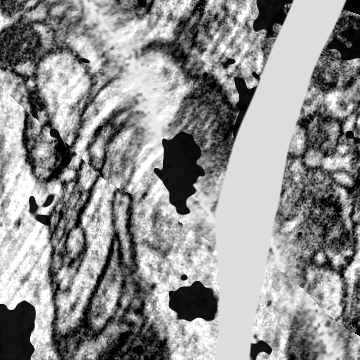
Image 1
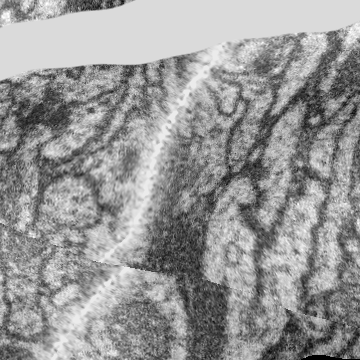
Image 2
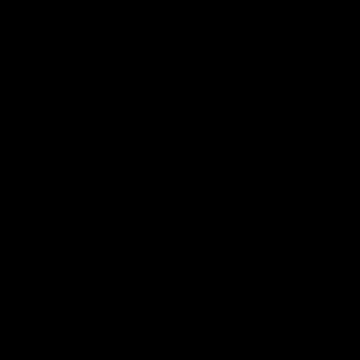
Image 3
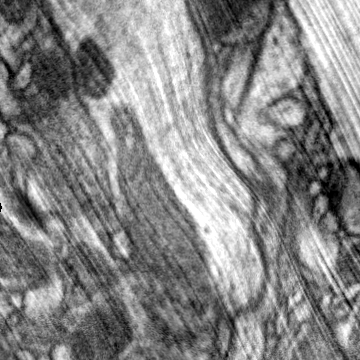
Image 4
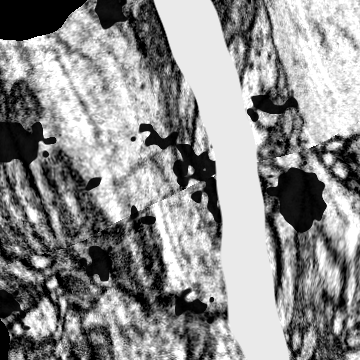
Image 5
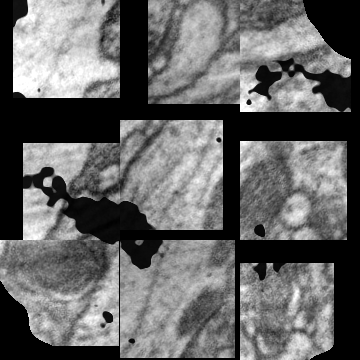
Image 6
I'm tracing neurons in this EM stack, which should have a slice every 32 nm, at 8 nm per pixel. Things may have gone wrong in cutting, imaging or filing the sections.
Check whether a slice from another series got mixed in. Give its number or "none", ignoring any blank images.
2

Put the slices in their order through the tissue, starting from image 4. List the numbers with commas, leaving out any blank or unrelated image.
4, 5, 1, 6

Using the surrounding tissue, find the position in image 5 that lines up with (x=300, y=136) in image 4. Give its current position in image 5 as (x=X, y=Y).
(x=277, y=136)

